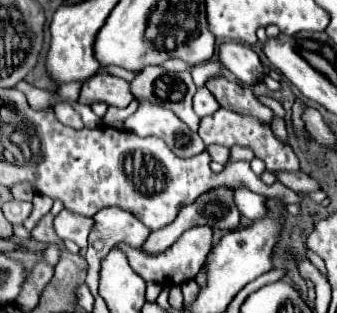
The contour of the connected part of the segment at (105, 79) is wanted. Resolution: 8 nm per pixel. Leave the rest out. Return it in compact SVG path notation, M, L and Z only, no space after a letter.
M105 72L91 76L91 80L87 80L79 92L79 104L87 106L93 102L105 102L107 106L125 108L131 100L133 94L129 92L129 84Z

